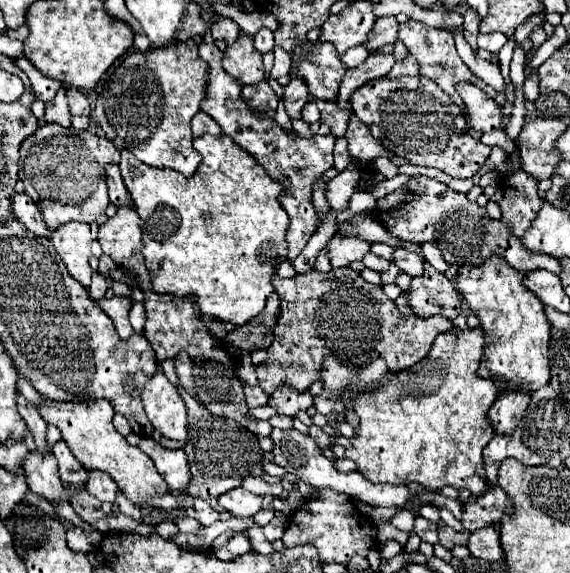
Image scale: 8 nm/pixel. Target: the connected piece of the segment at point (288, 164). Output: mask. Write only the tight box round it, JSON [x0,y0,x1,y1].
[199,41,337,261]

